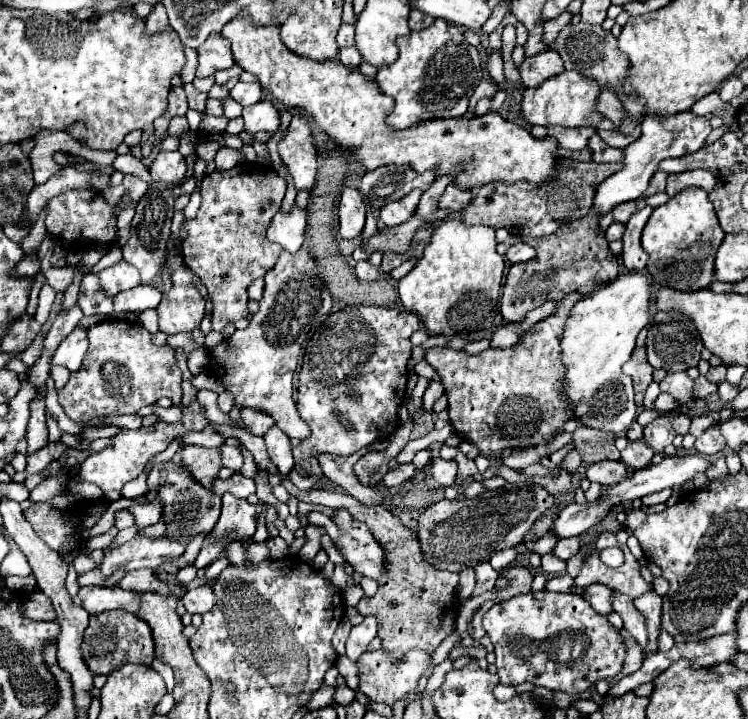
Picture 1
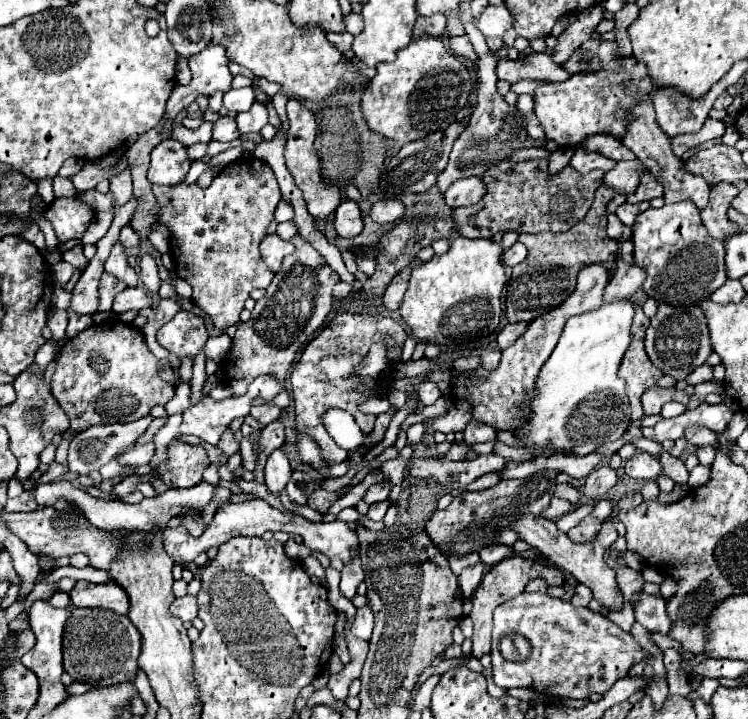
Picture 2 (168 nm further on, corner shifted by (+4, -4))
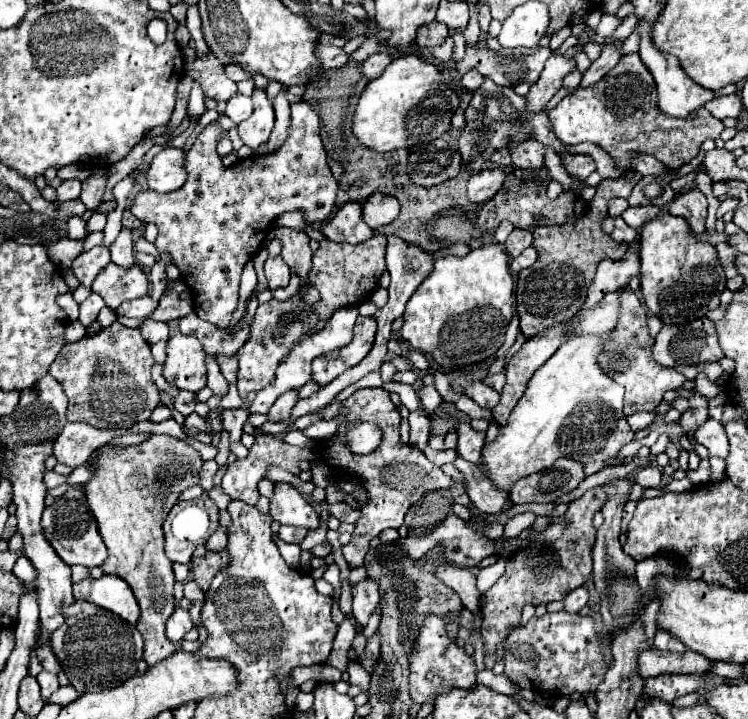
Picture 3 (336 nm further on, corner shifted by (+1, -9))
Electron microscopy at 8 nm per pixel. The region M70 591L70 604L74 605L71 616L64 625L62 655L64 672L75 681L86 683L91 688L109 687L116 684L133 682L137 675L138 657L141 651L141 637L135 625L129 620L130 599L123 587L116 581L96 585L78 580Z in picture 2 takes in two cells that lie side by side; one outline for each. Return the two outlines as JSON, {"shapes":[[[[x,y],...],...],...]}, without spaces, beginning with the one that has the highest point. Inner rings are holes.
{"shapes":[[[[78,580],[70,591],[70,604],[74,608],[103,608],[115,611],[121,615],[128,615],[130,599],[123,587],[116,581],[107,581],[96,585],[85,580]]],[[[74,608],[64,625],[62,655],[64,672],[91,688],[133,682],[137,675],[141,637],[128,615],[103,608]]]]}

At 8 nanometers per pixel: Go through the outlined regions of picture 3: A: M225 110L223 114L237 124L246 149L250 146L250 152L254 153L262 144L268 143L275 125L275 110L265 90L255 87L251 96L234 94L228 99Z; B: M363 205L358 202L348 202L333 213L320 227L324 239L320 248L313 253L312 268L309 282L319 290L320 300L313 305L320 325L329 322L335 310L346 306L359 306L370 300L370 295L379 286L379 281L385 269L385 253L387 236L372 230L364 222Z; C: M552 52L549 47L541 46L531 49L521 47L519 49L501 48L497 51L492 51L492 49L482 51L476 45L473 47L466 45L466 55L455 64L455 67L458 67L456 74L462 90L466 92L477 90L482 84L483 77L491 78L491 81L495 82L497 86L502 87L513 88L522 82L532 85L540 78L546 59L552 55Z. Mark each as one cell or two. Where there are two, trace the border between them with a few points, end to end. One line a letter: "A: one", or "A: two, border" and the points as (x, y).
A: two, border (251, 96), (253, 102), (252, 113), (237, 125)
B: two, border (374, 231), (364, 241), (354, 244), (334, 242), (324, 237)
C: two, border (483, 76), (476, 69), (470, 68), (459, 78)

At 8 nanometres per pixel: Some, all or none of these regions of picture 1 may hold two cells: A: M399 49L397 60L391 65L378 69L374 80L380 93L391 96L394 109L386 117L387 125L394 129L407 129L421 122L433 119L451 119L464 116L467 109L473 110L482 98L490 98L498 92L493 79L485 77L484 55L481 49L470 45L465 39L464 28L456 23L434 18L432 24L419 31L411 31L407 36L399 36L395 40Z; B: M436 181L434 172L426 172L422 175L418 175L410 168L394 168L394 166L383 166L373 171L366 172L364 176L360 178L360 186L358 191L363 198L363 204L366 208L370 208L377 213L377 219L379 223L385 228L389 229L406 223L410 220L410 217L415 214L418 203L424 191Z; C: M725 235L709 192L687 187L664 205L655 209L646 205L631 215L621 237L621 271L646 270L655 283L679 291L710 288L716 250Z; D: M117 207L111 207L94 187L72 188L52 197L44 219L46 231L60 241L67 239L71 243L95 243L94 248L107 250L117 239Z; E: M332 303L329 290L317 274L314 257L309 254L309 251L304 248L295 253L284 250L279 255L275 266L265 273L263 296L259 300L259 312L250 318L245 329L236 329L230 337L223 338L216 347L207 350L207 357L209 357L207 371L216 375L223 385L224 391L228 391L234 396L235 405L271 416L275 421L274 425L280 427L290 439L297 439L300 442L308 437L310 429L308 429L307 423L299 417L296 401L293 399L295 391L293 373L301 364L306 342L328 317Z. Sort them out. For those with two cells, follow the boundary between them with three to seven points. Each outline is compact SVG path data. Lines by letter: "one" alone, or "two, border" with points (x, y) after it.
A: two, border (485, 77), (476, 85), (468, 98), (468, 108)
B: two, border (423, 191), (420, 188), (413, 188), (401, 199), (385, 204), (376, 212)
C: two, border (654, 209), (646, 220), (640, 235), (640, 244), (648, 256), (646, 269)
D: one
E: one

